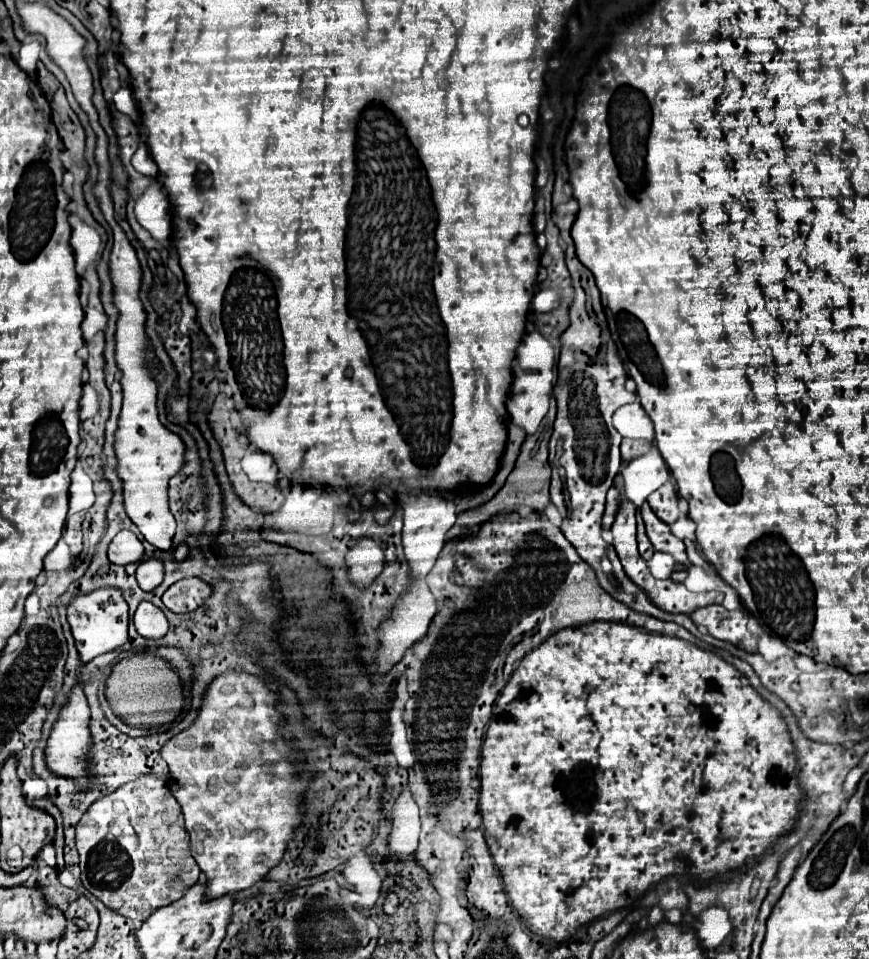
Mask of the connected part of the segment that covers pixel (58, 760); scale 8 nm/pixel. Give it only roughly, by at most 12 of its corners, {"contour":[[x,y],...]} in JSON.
{"contour":[[82,684],[54,723],[50,771],[88,789],[90,709]]}

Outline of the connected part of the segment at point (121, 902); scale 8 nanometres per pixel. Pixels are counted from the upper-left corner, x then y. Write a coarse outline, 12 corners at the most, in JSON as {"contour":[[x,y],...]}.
{"contour":[[166,779],[76,825],[82,885],[144,921],[200,879]]}

